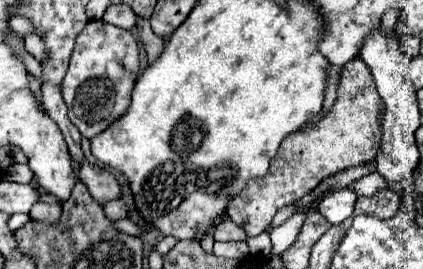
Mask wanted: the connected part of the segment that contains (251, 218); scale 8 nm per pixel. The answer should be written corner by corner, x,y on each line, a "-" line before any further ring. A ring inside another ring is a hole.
360,58
344,64
332,110
318,122
308,124
282,140
268,174
260,180
252,180
236,198
230,200
226,212
228,218
242,226
248,236
258,236
268,228
280,208
298,202
326,176
334,176
340,170
374,160
380,150
382,108
382,98
372,82
368,66

